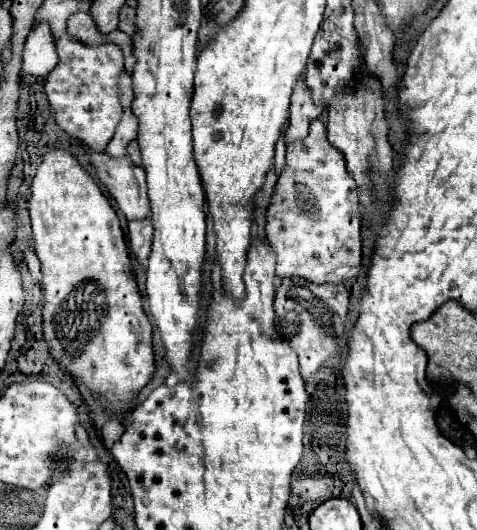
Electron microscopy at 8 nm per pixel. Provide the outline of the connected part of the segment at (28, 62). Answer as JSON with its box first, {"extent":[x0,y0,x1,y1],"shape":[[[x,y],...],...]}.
{"extent":[21,23,59,77],"shape":[[[37,23],[29,33],[23,49],[23,67],[21,73],[45,77],[57,67],[59,55],[55,49],[55,37],[51,35],[49,23]]]}

